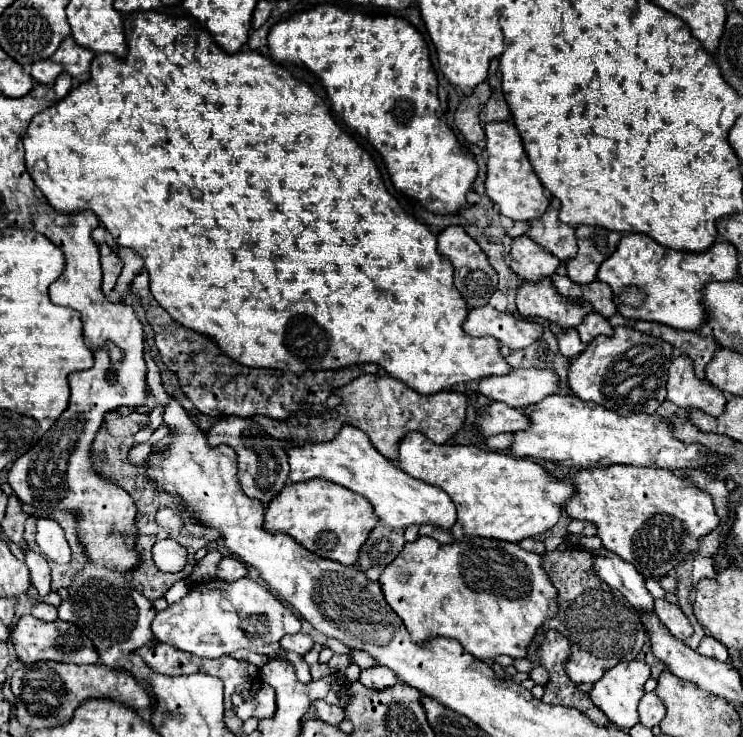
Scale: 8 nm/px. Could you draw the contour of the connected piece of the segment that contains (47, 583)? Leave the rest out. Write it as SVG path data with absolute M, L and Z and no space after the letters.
M27 549L27 551L25 551L25 563L29 565L33 585L37 587L39 595L45 597L45 595L51 591L51 575L49 575L47 559L43 559L43 555Z

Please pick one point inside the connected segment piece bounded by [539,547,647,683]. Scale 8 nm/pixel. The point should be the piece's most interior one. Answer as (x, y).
(605, 629)

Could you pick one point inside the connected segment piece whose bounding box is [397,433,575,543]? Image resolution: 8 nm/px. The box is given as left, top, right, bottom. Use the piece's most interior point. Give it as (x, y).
(498, 496)

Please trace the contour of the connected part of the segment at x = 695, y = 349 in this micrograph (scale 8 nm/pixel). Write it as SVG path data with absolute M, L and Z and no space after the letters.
M635 321L633 327L641 333L647 333L671 343L675 349L675 357L679 355L689 357L693 361L697 379L701 381L705 379L705 365L711 361L713 353L717 351L717 343L713 343L713 339L701 337L693 331L681 331L681 329L673 329L669 325L661 325L653 321Z

